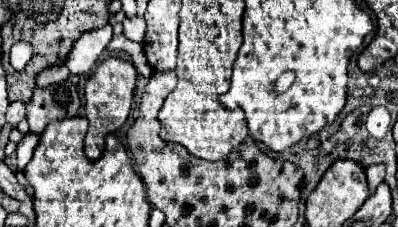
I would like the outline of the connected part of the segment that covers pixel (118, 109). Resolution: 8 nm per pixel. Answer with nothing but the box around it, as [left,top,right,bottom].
[84,57,136,159]

